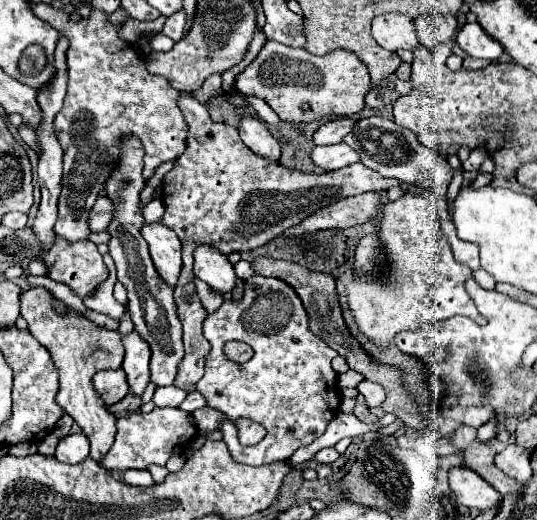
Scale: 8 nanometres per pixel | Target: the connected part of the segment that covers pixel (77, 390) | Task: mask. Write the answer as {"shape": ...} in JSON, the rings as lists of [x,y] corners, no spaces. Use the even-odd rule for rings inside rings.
{"shape":[[[34,287],[20,297],[20,315],[26,319],[30,333],[50,351],[52,361],[58,369],[60,391],[56,395],[58,405],[82,427],[90,441],[90,457],[100,463],[102,455],[110,449],[116,435],[116,417],[106,409],[100,395],[94,391],[92,377],[100,369],[120,369],[122,365],[122,341],[118,331],[108,331],[98,327],[86,317],[54,317],[54,309],[50,309],[50,297],[54,297],[44,287]]]}

